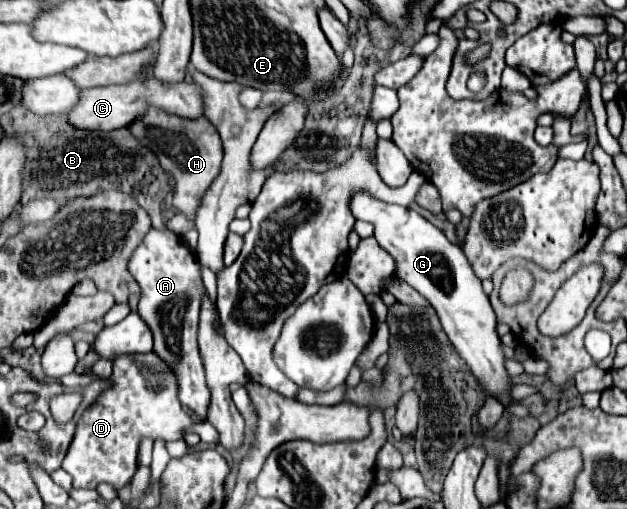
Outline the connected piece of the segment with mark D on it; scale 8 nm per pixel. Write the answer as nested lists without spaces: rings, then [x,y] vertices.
[[[152,352],[122,354],[122,358],[112,358],[112,364],[114,364],[114,372],[108,378],[110,388],[106,388],[102,392],[102,396],[98,396],[98,402],[94,402],[94,406],[90,406],[86,410],[86,414],[82,414],[82,418],[78,420],[74,440],[62,462],[62,468],[74,480],[74,488],[96,488],[100,482],[108,482],[116,490],[120,490],[122,486],[126,486],[132,480],[132,476],[138,468],[138,462],[136,462],[138,444],[134,446],[134,436],[136,436],[136,442],[140,438],[180,440],[182,430],[192,424],[192,422],[184,422],[184,412],[178,402],[178,382],[174,378],[174,374],[168,372],[166,362],[162,362],[162,358],[158,358],[158,354],[152,354]]]

